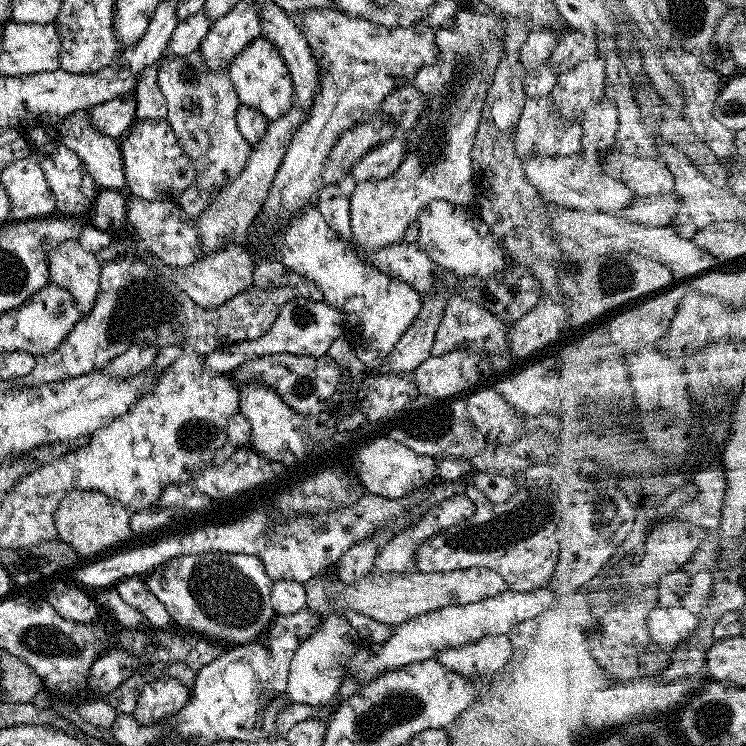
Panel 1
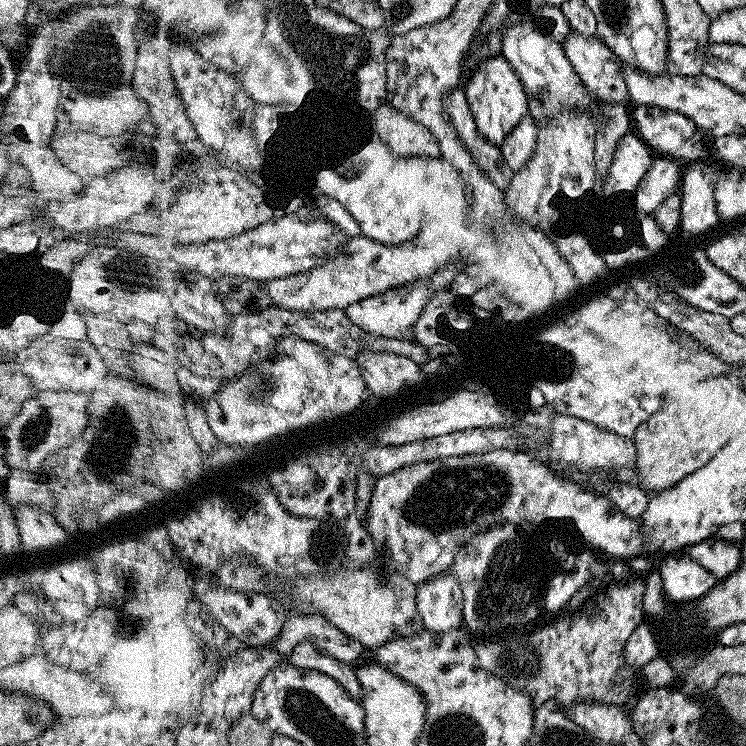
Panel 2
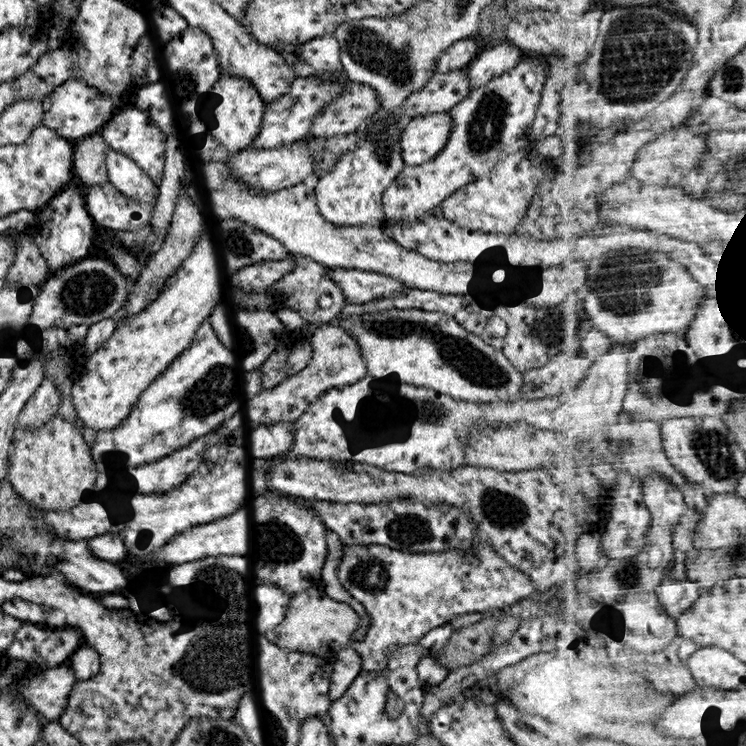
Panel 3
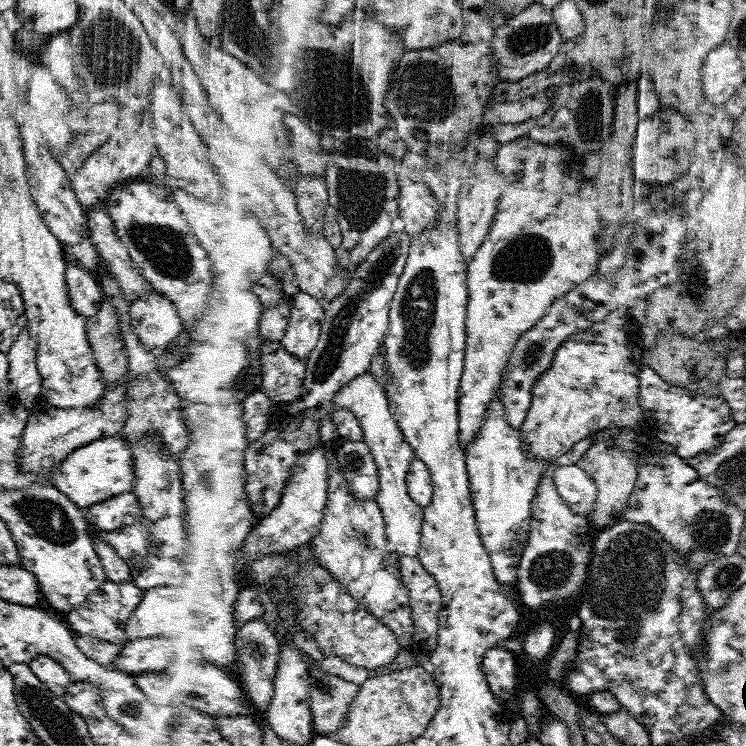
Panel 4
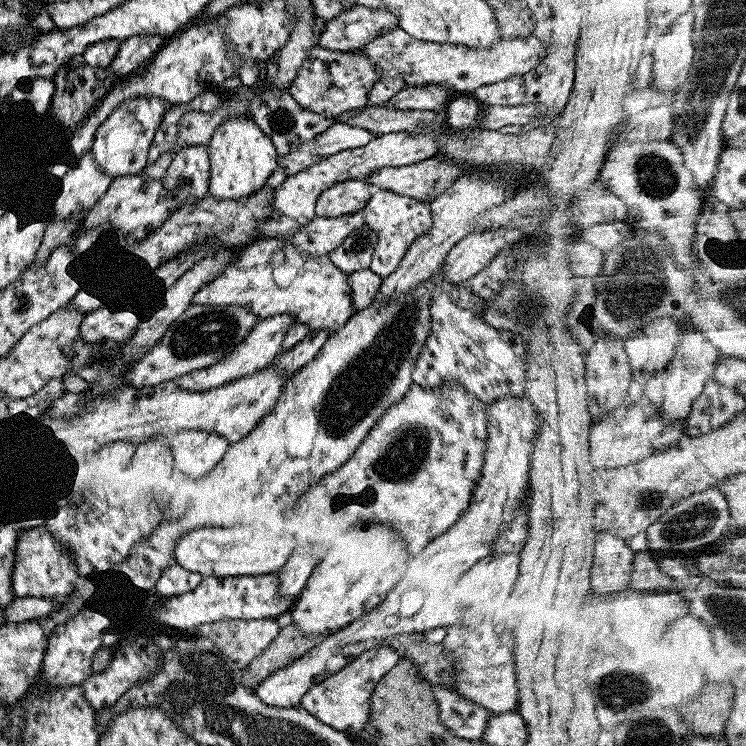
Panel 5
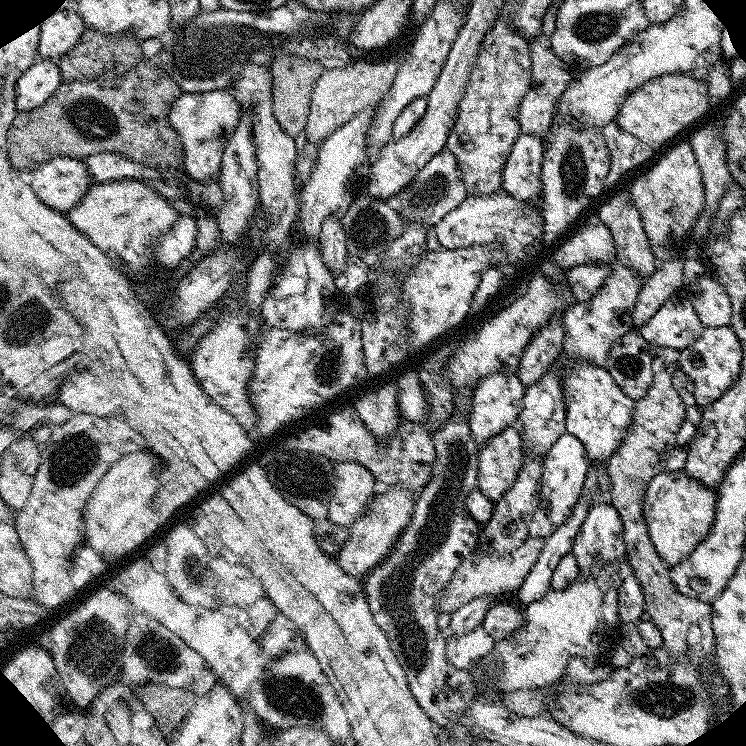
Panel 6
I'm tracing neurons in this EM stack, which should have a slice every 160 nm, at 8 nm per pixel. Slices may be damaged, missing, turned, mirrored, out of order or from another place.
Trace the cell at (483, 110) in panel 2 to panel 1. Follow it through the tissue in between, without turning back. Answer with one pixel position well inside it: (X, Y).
(255, 72)

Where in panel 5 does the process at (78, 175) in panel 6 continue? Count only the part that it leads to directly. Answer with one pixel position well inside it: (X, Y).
(504, 731)

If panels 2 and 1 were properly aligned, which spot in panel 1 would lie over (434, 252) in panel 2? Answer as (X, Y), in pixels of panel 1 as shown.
(340, 249)

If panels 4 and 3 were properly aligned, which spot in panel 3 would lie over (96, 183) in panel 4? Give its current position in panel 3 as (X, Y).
(517, 61)

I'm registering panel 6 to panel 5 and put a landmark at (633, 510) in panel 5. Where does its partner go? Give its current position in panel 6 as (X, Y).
(80, 434)

